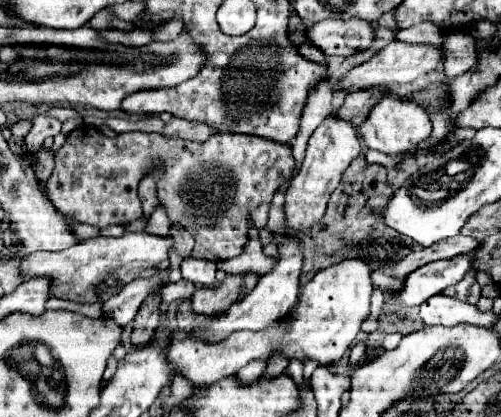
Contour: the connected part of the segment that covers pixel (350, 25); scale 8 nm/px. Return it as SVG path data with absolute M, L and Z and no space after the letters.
M359 18L349 22L325 20L307 26L305 36L325 56L349 56L373 42L373 28L367 22L359 22Z

